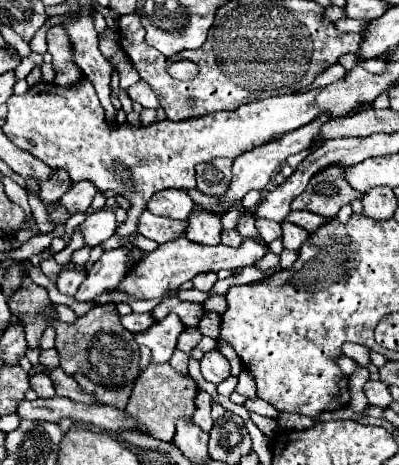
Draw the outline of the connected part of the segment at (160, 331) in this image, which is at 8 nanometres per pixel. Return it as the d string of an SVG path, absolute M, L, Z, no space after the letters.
M168 314L158 324L150 326L144 332L134 332L132 336L138 344L144 344L150 348L152 364L164 364L170 360L170 356L176 348L176 338L182 330L184 330L184 324L180 322L180 318L176 314Z

